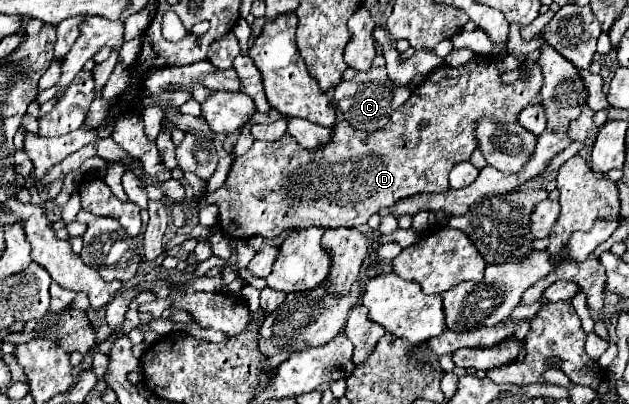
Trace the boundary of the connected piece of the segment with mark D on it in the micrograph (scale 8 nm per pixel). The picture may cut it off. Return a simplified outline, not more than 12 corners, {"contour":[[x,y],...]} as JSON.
{"contour":[[437,67],[379,131],[255,141],[199,207],[227,237],[359,227],[447,191],[543,73]]}

